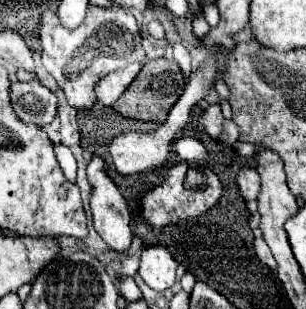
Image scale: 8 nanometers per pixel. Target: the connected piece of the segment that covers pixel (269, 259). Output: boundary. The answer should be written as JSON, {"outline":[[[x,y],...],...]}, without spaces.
{"outline":[[[255,238],[253,246],[255,246],[255,254],[257,254],[257,258],[259,258],[265,266],[269,266],[269,268],[275,270],[275,268],[277,268],[277,262],[275,262],[275,258],[273,258],[273,254],[271,254],[267,242],[265,242],[263,238]]]}

